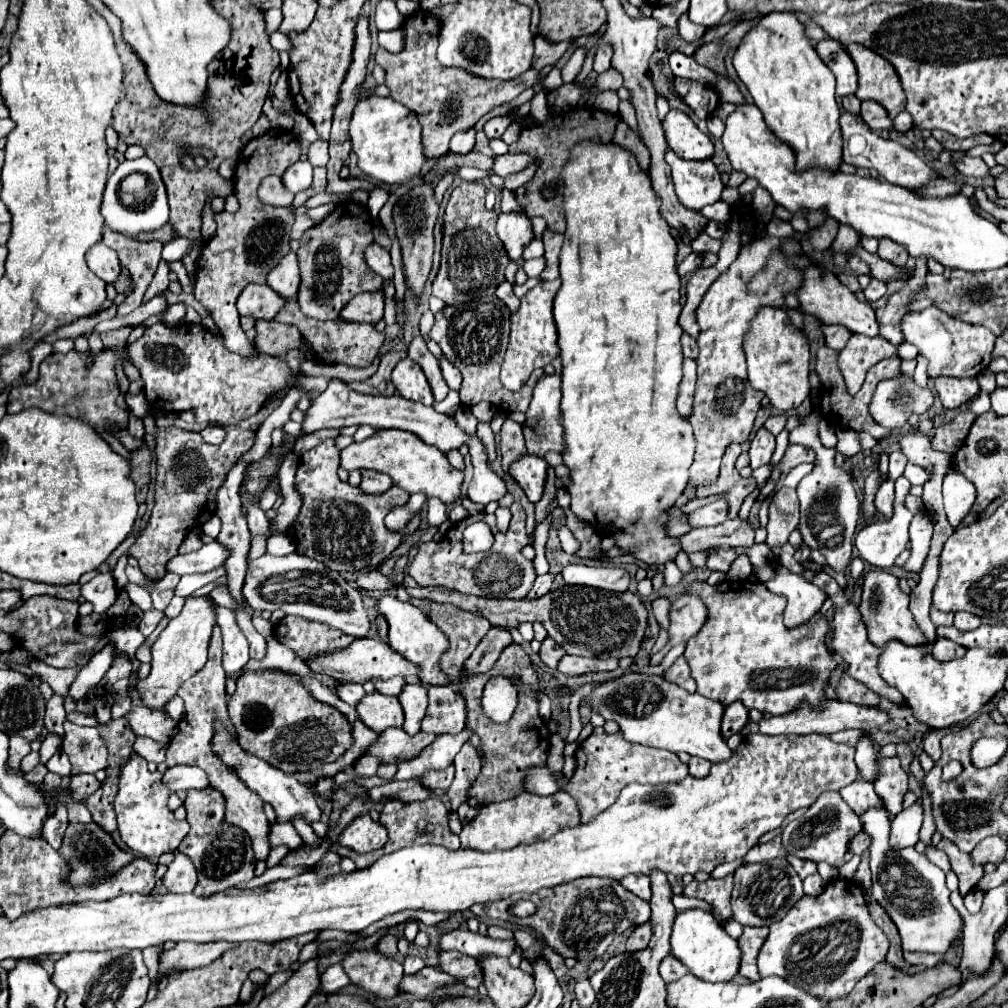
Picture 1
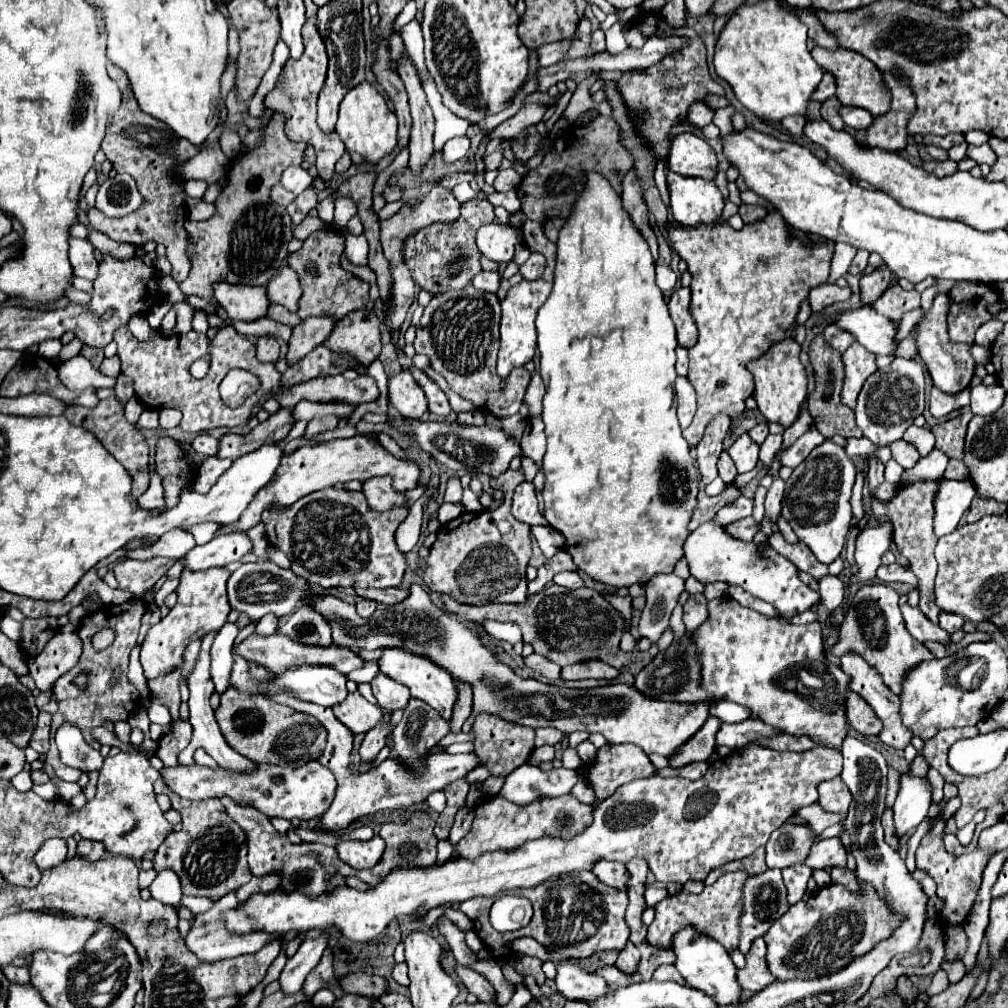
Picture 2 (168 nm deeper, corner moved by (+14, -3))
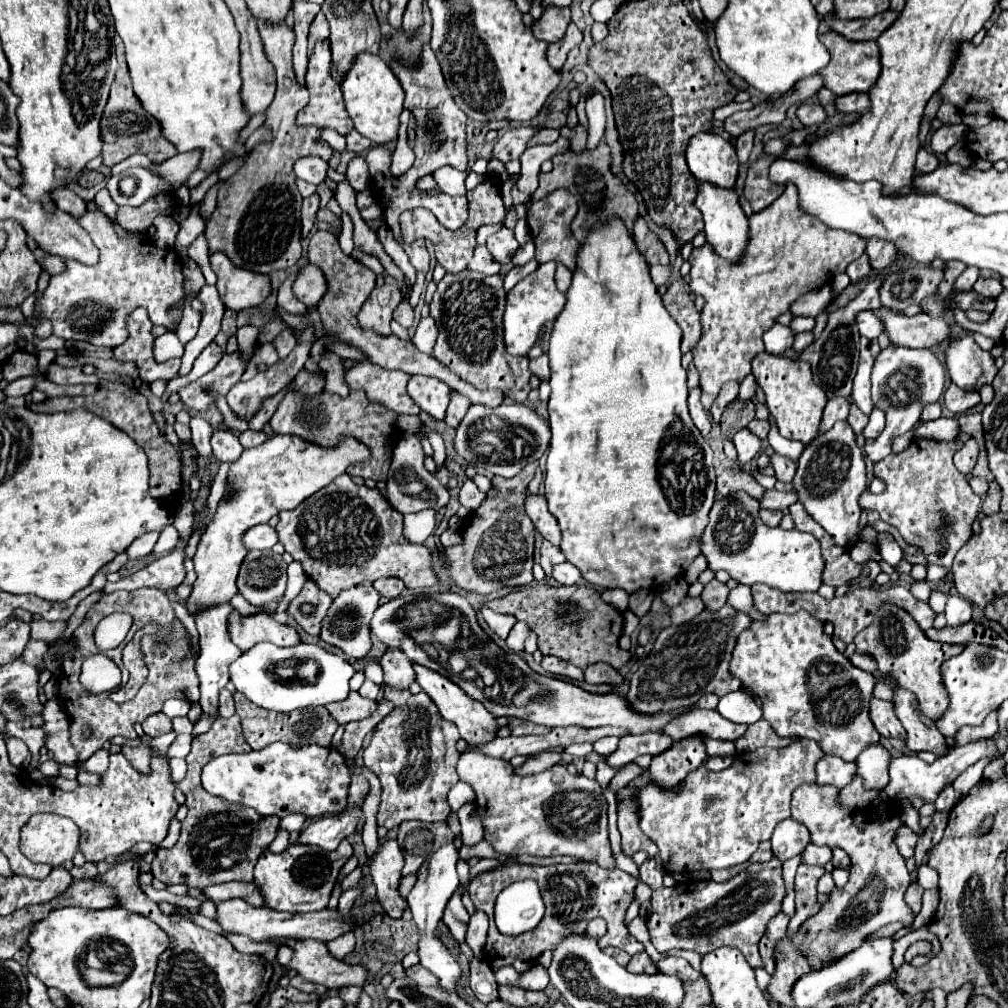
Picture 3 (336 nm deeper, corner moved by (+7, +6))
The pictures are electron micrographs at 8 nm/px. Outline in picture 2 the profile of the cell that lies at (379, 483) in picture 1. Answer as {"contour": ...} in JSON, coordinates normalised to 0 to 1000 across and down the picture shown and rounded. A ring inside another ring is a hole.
{"contour":[[[387,472],[381,474],[367,474],[359,482],[359,490],[363,492],[363,498],[371,506],[383,506],[389,502],[405,502],[401,490],[391,488]]]}

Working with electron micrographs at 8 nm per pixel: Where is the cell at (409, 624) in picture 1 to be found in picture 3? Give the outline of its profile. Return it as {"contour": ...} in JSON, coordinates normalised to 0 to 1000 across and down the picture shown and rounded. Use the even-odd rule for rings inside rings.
{"contour":[[[412,660],[410,662],[412,668],[414,668],[414,678],[418,680],[418,684],[430,693],[430,697],[436,701],[439,713],[447,715],[453,719],[455,723],[455,729],[457,733],[461,733],[467,741],[469,739],[479,739],[479,737],[485,737],[493,731],[493,725],[495,725],[495,719],[491,715],[491,711],[473,695],[469,693],[463,693],[463,689],[457,686],[457,682],[453,682],[449,676],[441,674],[439,670],[434,670],[434,666],[426,666],[424,662],[418,662],[418,660]]]}

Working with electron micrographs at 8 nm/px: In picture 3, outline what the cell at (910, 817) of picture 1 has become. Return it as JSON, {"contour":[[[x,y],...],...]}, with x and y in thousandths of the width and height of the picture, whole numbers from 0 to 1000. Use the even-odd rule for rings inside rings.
{"contour":[[[973,733],[955,741],[947,741],[941,745],[941,749],[930,753],[926,759],[920,759],[918,755],[914,755],[910,749],[890,749],[884,751],[882,755],[882,789],[886,793],[898,793],[898,791],[906,791],[912,789],[918,793],[918,797],[924,797],[930,793],[932,785],[941,777],[947,775],[951,771],[953,765],[957,765],[961,759],[969,757],[975,751],[985,751],[987,749],[987,739],[983,733]]]}

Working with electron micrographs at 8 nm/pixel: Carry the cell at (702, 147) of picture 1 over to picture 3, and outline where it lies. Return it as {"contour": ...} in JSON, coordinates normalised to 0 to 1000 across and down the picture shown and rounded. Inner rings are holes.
{"contour":[[[695,132],[684,140],[682,162],[686,172],[695,182],[727,188],[733,160],[729,148],[711,132]]]}

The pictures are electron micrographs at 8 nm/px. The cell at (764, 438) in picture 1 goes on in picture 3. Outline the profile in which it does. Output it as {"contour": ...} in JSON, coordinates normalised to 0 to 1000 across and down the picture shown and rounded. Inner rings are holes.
{"contour":[[[735,426],[729,430],[727,439],[731,443],[731,455],[733,459],[741,459],[743,455],[751,453],[755,449],[755,436],[749,434],[743,426]]]}

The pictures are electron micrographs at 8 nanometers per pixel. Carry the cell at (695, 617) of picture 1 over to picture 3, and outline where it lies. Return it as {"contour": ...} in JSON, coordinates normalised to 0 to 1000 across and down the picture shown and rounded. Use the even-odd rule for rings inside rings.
{"contour":[[[707,574],[705,578],[699,580],[695,592],[697,592],[701,604],[715,604],[721,596],[721,590],[723,590],[723,582],[719,578]]]}

